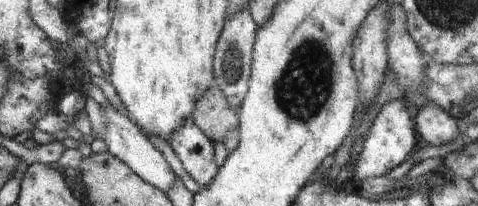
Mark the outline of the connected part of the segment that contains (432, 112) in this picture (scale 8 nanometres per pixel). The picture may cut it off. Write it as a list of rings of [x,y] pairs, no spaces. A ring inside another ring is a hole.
[[[435,102],[420,105],[416,112],[416,130],[432,145],[448,143],[457,136],[457,120]]]

